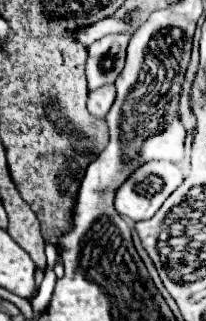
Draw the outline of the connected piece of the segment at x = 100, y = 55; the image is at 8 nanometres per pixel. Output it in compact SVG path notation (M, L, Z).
M110 34L88 46L86 78L88 88L96 90L118 78L126 60L126 46L130 34Z

